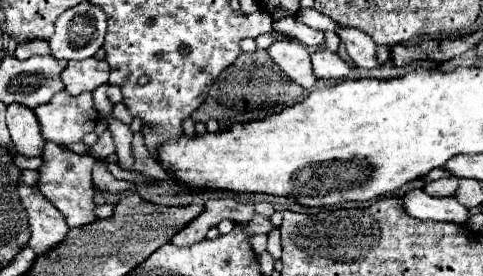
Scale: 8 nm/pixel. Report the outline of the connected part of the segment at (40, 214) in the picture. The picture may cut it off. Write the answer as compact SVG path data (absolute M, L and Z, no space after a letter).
M34 170L22 172L22 186L18 186L18 194L22 198L22 204L26 206L32 230L28 246L36 256L50 252L66 238L70 230L66 226L66 220L62 218L62 212L40 194L38 172Z

